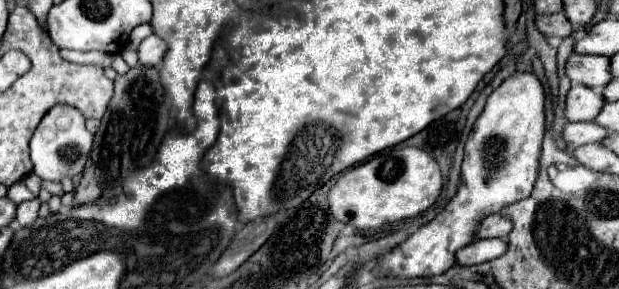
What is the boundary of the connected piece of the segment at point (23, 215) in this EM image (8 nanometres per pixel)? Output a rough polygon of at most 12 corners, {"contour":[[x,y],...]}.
{"contour":[[38,198],[18,204],[16,222],[32,224],[38,218]]}

